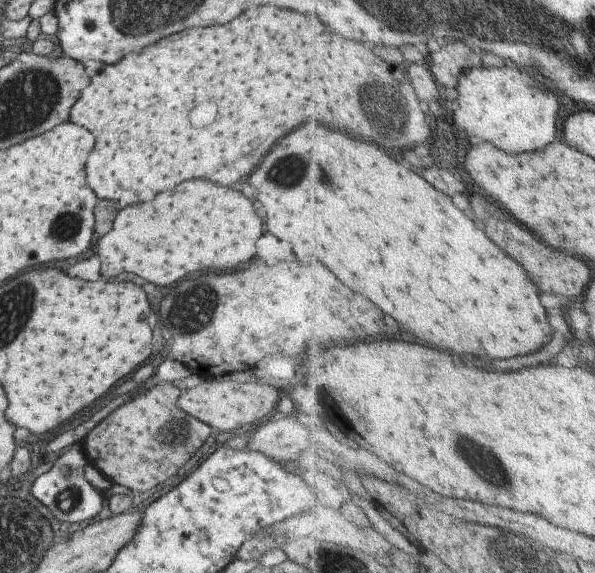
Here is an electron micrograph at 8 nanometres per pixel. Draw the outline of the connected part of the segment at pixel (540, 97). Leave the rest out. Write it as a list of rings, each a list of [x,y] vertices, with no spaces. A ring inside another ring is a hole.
[[[473,67],[459,77],[457,111],[453,111],[455,125],[469,137],[477,137],[497,145],[507,153],[529,153],[545,149],[557,139],[559,101],[517,67]]]

